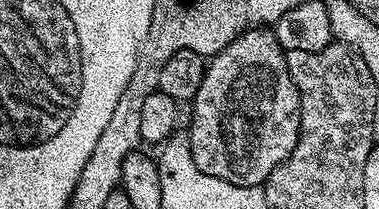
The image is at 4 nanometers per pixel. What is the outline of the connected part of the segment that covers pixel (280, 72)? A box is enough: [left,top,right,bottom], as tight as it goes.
[188,26,302,188]

